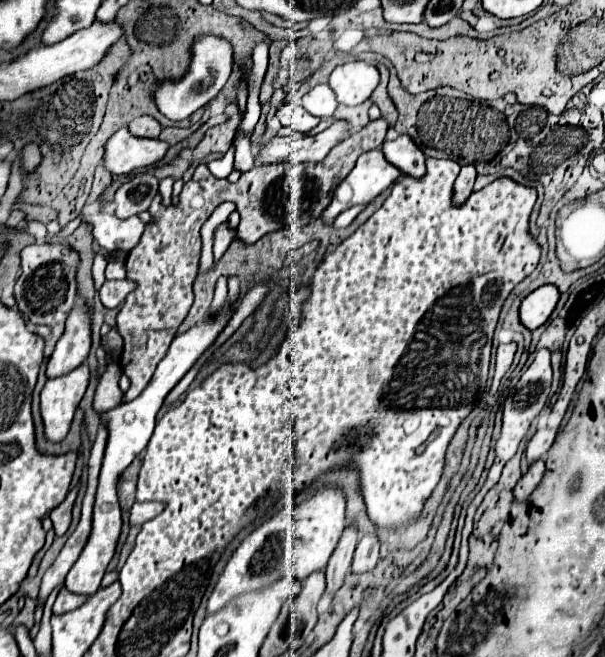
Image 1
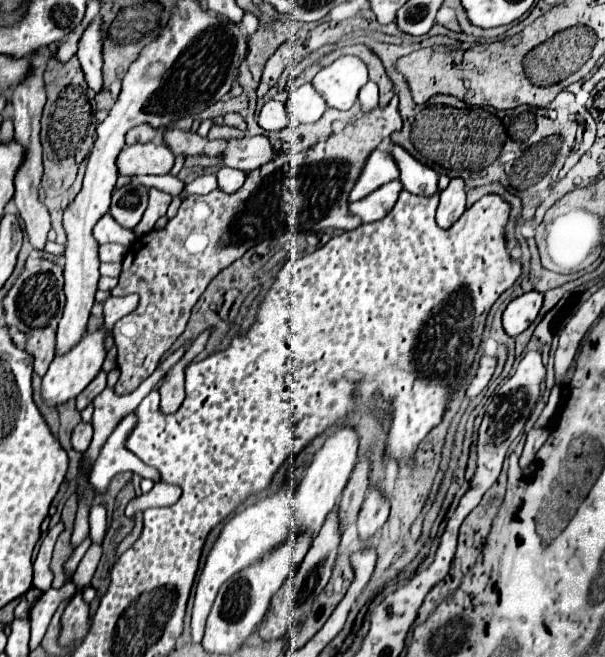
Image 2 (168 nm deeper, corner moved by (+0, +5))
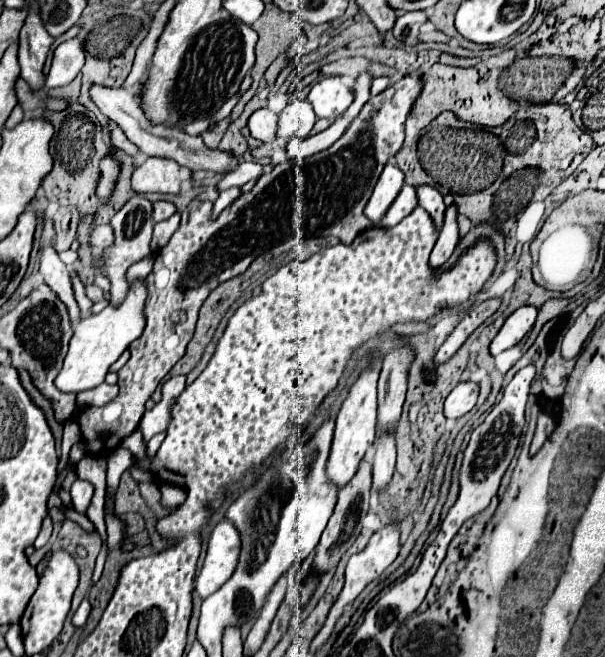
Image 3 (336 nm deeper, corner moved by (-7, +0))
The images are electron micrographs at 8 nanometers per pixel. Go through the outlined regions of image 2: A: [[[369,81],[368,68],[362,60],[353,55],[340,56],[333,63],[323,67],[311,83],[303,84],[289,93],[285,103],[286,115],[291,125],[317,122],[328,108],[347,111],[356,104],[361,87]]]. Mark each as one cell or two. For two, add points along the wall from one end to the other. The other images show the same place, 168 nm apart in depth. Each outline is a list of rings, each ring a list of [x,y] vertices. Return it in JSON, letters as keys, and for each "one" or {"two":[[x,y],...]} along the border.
{"A":{"two":[[310,83],[319,95],[328,107]]}}

